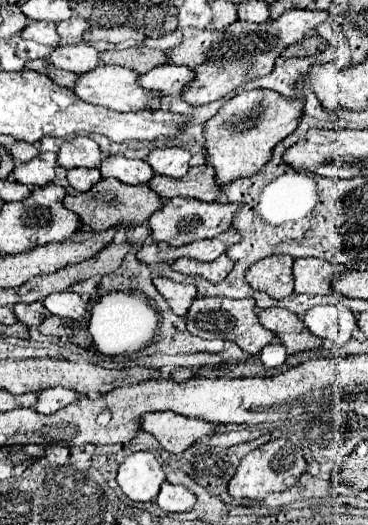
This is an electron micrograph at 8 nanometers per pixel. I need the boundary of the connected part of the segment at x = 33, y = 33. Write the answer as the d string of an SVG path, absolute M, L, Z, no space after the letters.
M28 21L28 25L22 29L20 37L22 39L32 39L36 43L50 45L50 47L58 47L60 45L60 37L56 33L56 25L54 23L46 23L46 21Z

